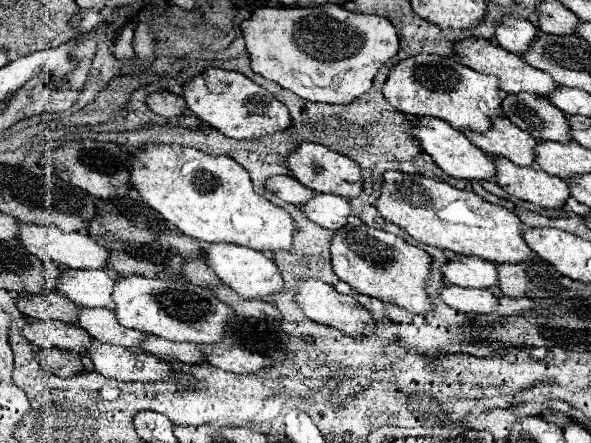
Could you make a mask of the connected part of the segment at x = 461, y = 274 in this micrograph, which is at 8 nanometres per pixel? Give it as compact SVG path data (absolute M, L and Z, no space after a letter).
M451 256L451 260L443 266L443 274L445 280L455 286L465 286L465 288L497 286L497 266L481 258Z

